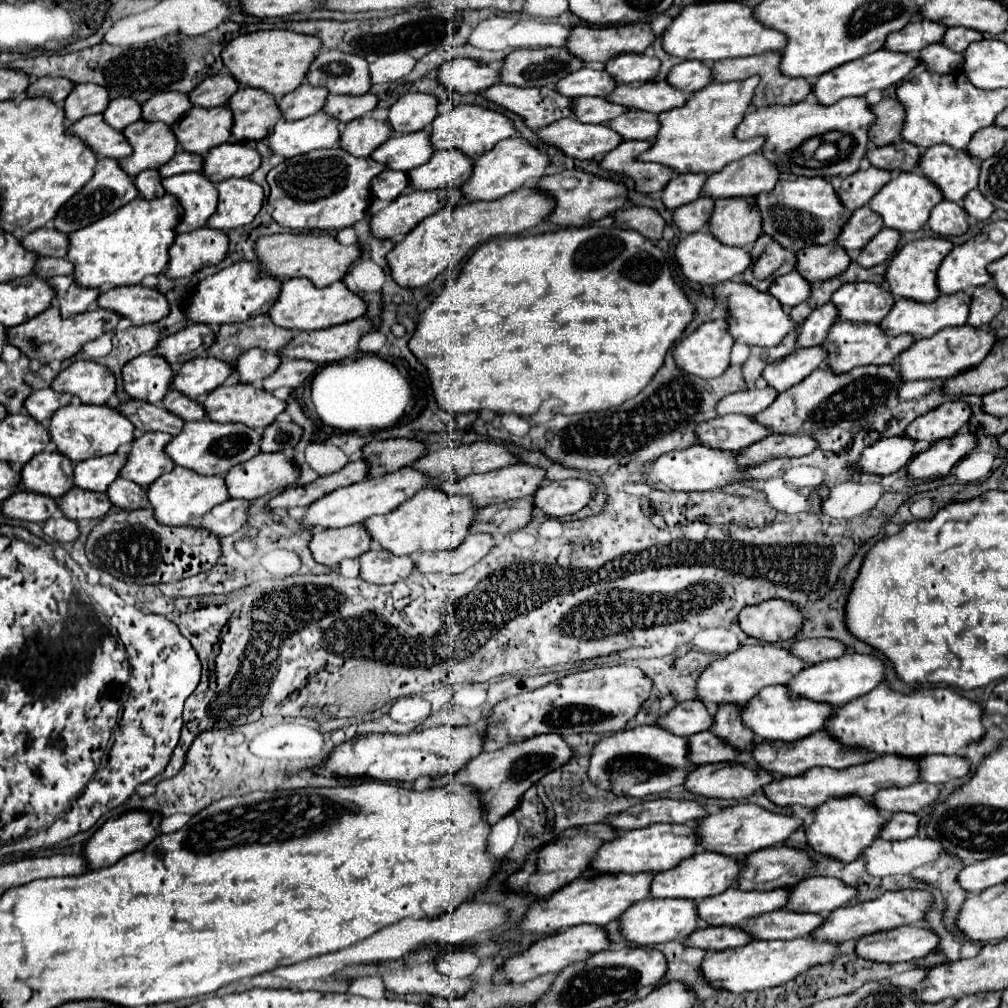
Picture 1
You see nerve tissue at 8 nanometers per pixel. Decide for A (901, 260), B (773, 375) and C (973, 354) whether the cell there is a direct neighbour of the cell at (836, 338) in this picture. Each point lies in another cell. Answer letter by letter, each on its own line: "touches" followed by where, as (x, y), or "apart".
A: apart
B: touches (826, 351)
C: touches (902, 351)

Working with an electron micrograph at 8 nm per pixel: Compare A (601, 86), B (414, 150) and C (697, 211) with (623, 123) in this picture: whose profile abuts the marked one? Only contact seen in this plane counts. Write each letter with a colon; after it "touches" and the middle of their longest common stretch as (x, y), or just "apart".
A: apart
B: apart
C: apart

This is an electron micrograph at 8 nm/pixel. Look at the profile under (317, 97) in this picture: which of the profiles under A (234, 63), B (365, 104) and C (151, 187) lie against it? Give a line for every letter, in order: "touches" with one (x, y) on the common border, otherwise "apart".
A: touches (290, 91)
B: touches (324, 102)
C: apart

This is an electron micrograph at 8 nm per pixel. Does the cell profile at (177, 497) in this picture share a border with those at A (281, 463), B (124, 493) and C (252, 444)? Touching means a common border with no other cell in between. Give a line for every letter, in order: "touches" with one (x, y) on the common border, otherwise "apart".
A: touches (226, 487)
B: touches (147, 497)
C: touches (197, 471)

